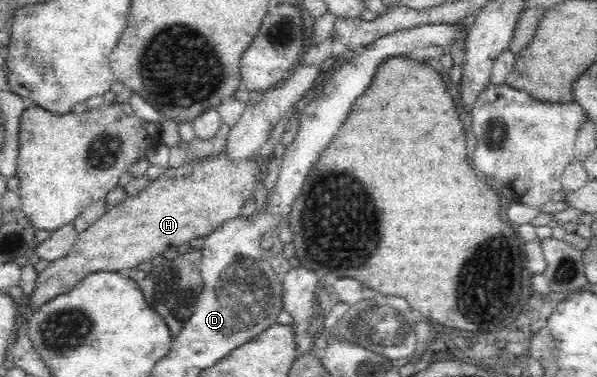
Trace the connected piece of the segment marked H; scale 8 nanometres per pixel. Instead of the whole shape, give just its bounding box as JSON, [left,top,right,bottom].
[21,152,268,313]

